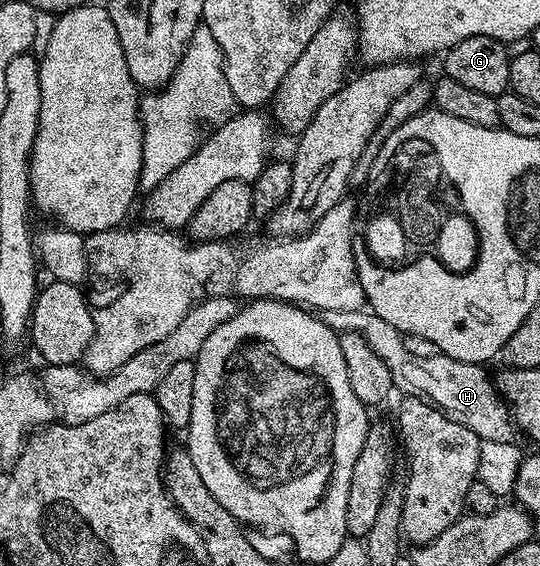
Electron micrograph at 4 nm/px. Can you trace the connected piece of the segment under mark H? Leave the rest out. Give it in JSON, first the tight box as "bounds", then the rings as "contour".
{"bounds":[324,308,516,443],"contour":[[[365,308],[356,311],[328,311],[324,314],[327,325],[332,326],[339,334],[356,331],[364,335],[368,347],[388,363],[388,371],[392,371],[395,390],[399,394],[411,397],[425,397],[431,405],[464,427],[468,427],[476,434],[479,442],[511,443],[515,440],[516,426],[510,415],[510,407],[502,400],[492,377],[481,365],[464,363],[460,359],[445,357],[443,353],[432,355],[432,359],[420,359],[411,355],[404,348],[403,334],[392,327],[392,323],[384,323],[380,315],[371,313]]]}

